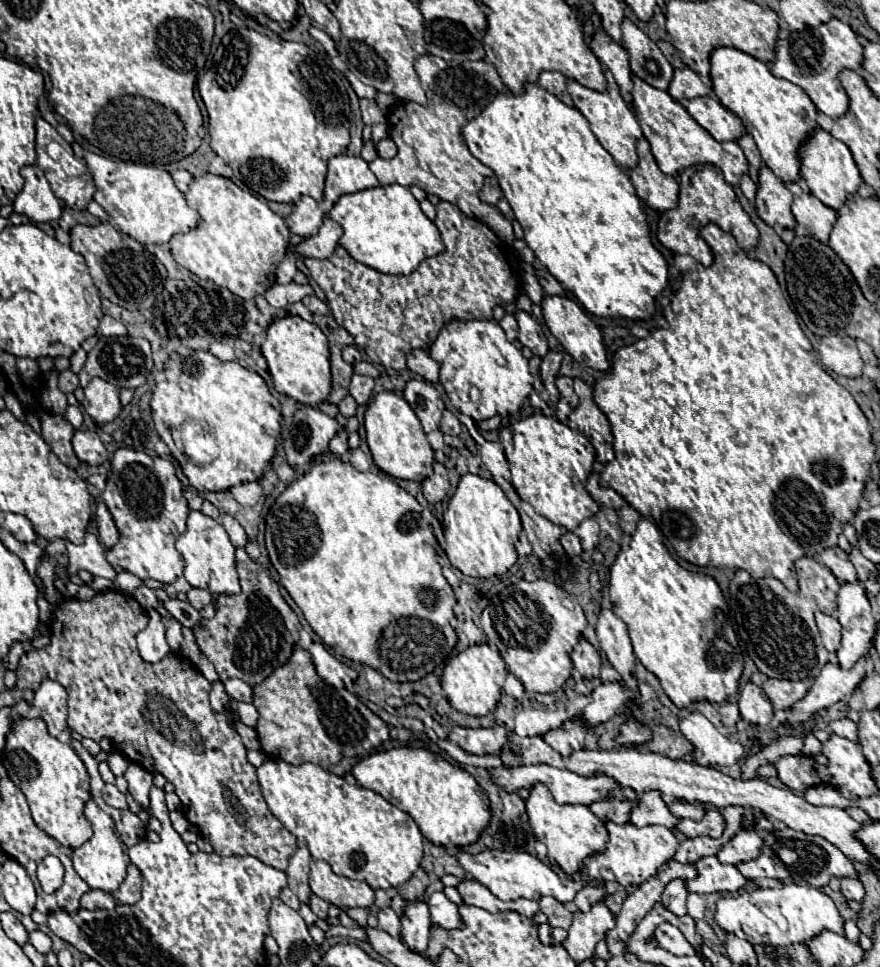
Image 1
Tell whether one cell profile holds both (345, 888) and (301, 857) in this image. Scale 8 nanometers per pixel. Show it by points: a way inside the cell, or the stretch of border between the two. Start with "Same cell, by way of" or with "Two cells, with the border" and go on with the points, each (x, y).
Two cells, with the border (313, 859), (313, 861), (310, 863), (311, 871), (309, 876), (309, 886), (313, 891), (313, 895)

